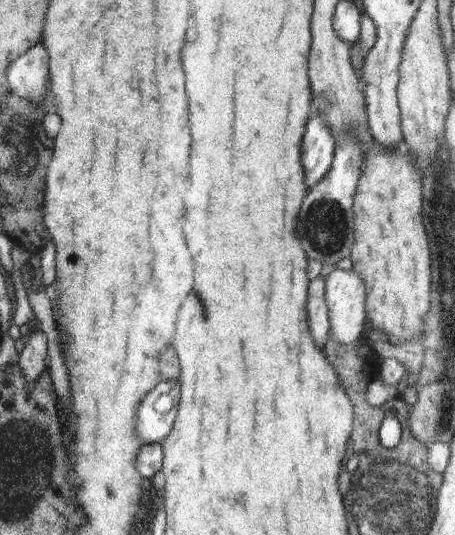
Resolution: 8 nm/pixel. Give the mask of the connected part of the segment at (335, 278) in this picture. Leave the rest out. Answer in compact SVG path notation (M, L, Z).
M337 268L330 272L325 279L324 297L328 305L329 335L332 335L340 345L354 345L363 335L367 335L366 289L364 281L360 281L354 269L343 271Z

